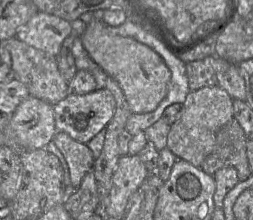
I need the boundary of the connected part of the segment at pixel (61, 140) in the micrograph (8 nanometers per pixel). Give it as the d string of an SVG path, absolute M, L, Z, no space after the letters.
M57 131L52 139L63 154L70 174L71 186L78 188L85 175L93 169L95 158L90 148L72 139L67 133Z

